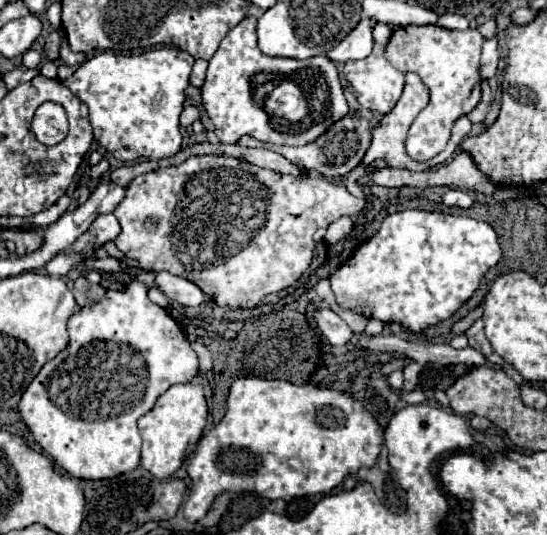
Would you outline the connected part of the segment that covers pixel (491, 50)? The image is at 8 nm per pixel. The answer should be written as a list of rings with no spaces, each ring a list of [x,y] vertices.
[[[489,39],[483,45],[483,55],[481,55],[481,77],[483,79],[491,79],[497,71],[497,61],[499,61],[499,53],[497,53],[497,39]]]

